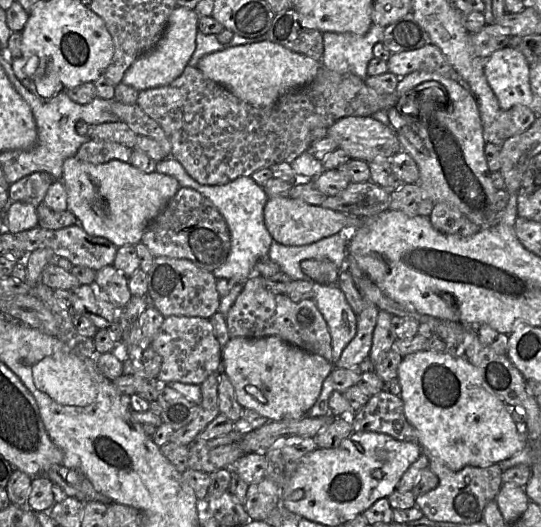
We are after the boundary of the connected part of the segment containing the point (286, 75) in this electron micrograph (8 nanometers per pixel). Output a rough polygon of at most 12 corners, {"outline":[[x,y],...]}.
{"outline":[[264,40],[225,47],[196,66],[266,108],[305,86],[321,61]]}

